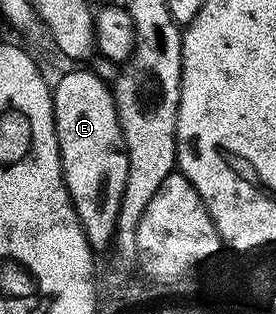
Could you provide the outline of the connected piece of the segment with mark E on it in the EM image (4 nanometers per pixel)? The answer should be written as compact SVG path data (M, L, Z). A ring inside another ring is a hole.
M91 69L71 71L68 75L60 77L59 84L54 84L53 98L55 100L57 141L63 162L63 180L67 183L75 212L92 248L110 248L115 237L117 213L121 209L121 197L125 189L125 177L128 169L127 149L123 145L123 130L117 117L112 88L101 77L95 75Z

